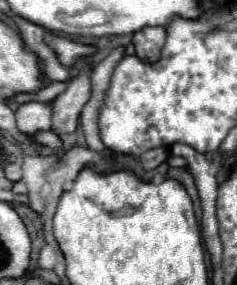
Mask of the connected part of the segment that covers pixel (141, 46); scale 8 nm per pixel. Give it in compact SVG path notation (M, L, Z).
M148 26L142 28L134 34L134 46L136 46L136 56L142 60L158 60L160 50L166 42L166 30L162 26Z

